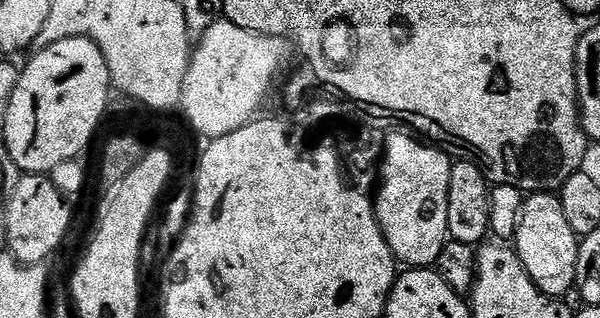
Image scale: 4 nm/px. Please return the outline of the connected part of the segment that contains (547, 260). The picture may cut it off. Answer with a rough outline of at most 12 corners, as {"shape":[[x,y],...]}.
{"shape":[[532,193],[514,250],[530,281],[564,297],[580,239],[556,193]]}

